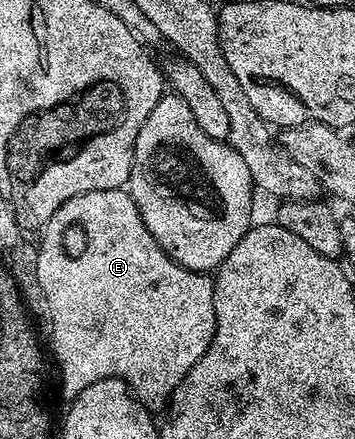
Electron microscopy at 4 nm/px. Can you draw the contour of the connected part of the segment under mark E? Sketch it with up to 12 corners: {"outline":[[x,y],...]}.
{"outline":[[122,188],[68,198],[36,274],[67,401],[157,410],[216,334],[214,282]]}

